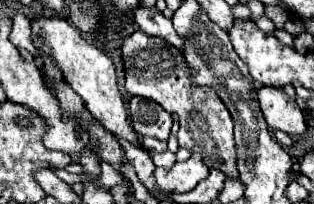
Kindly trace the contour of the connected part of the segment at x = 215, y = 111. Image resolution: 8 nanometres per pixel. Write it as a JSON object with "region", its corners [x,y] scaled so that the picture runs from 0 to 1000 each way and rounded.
{"region":[[[433,147],[389,216],[389,284],[401,333],[401,441],[420,471],[459,471],[503,500],[529,549],[561,559],[573,598],[567,706],[599,745],[631,745],[650,775],[650,804],[713,843],[726,873],[758,882],[758,794],[752,794],[752,706],[739,657],[739,578],[726,529],[701,500],[682,441],[611,422],[592,333],[580,324],[580,265],[554,225],[535,225],[516,186],[465,176]]]}

